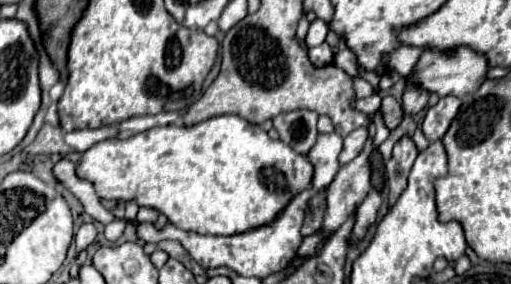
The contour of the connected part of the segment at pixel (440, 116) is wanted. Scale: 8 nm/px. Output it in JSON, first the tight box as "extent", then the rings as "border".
{"extent":[421,96,461,142],"border":[[[443,96],[435,106],[431,106],[421,124],[425,138],[437,142],[449,128],[449,122],[455,118],[459,106],[461,106],[461,98],[457,96]]]}

